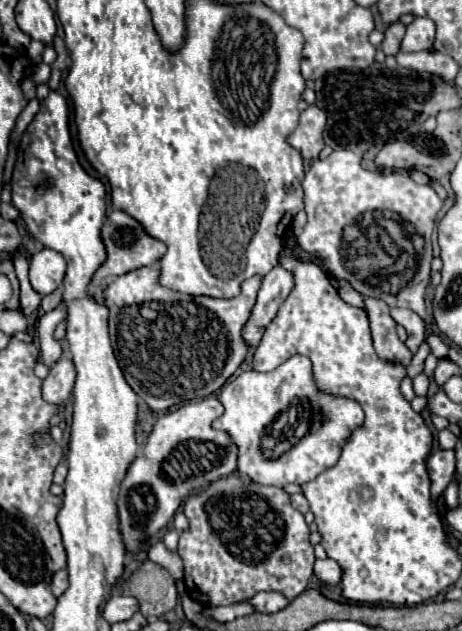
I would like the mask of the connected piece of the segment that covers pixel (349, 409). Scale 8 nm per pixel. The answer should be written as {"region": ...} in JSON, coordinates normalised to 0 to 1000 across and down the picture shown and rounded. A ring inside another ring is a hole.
{"region":[[[636,563],[632,569],[623,569],[619,575],[610,575],[602,585],[584,591],[558,591],[558,588],[519,591],[506,604],[481,613],[472,632],[485,642],[485,658],[472,661],[459,670],[459,677],[494,686],[506,705],[515,708],[511,746],[563,769],[615,772],[623,765],[654,769],[684,759],[701,743],[719,740],[732,731],[736,712],[753,696],[753,686],[766,677],[784,674],[788,667],[788,651],[771,635],[745,629],[719,629],[684,616],[675,604],[675,575],[658,563]],[[593,667],[597,667],[597,680],[619,680],[619,677],[636,680],[636,693],[649,699],[602,727],[576,727],[567,721],[563,696],[576,677],[584,677]]]}

